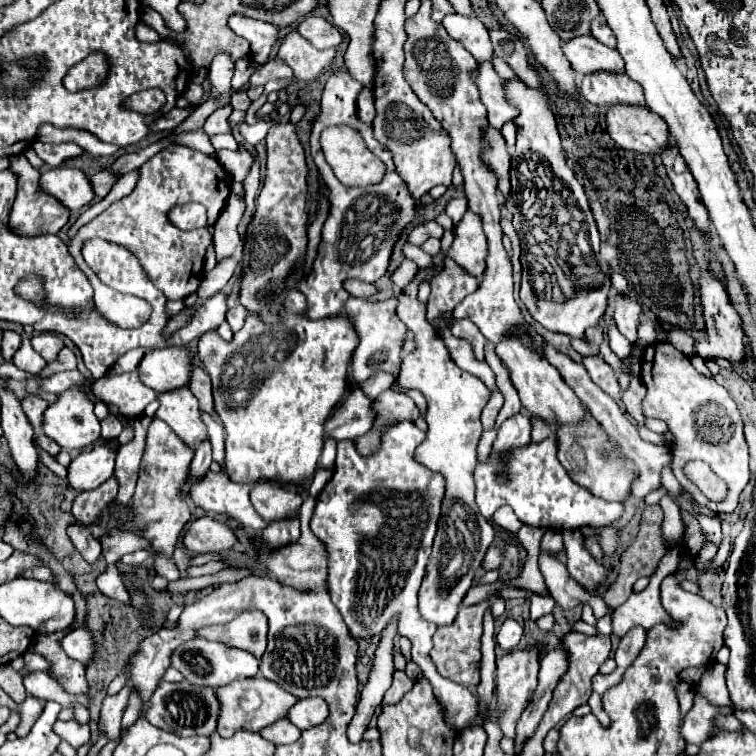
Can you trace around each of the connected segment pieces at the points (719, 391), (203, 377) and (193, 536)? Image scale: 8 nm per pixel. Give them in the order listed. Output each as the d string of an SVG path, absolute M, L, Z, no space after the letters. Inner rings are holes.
M656 342L644 350L642 382L648 390L644 398L644 416L664 420L670 432L674 434L674 446L672 446L674 474L680 486L688 490L698 504L710 508L716 514L734 512L740 492L750 480L748 446L744 440L744 432L742 432L744 424L736 408L736 402L714 378L706 378L700 372L696 372L690 360L670 342ZM690 460L706 462L712 468L712 472L728 484L730 492L724 502L708 500L706 496L702 496L698 486L686 478L684 466Z
M194 368L192 372L192 384L190 384L192 394L200 402L200 410L208 412L210 416L214 414L214 398L212 398L212 386L210 386L210 376L202 368Z
M208 516L194 520L184 536L184 544L188 546L188 550L196 554L232 550L236 542L238 542L236 534L226 524L216 522L214 518Z

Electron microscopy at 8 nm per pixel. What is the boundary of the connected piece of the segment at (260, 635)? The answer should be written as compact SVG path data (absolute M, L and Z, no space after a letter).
M246 610L228 624L214 624L200 628L196 636L246 650L256 658L262 658L266 650L268 618L260 610Z

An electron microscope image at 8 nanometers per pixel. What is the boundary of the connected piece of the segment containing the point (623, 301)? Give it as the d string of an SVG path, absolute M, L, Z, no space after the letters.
M616 292L610 294L610 304L614 306L614 320L618 330L630 340L638 340L638 324L640 324L640 314L642 308L634 300L634 296L620 296Z

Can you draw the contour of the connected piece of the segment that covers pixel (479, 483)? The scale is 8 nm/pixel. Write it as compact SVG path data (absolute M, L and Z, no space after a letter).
M546 438L540 444L528 444L520 452L510 454L510 480L498 484L494 480L494 464L478 464L476 472L476 502L484 518L492 520L492 514L508 504L516 516L528 526L542 526L552 530L574 530L582 526L610 526L622 516L624 504L604 502L592 498L584 488L576 486L570 476L564 472L562 464L556 460L556 440Z

